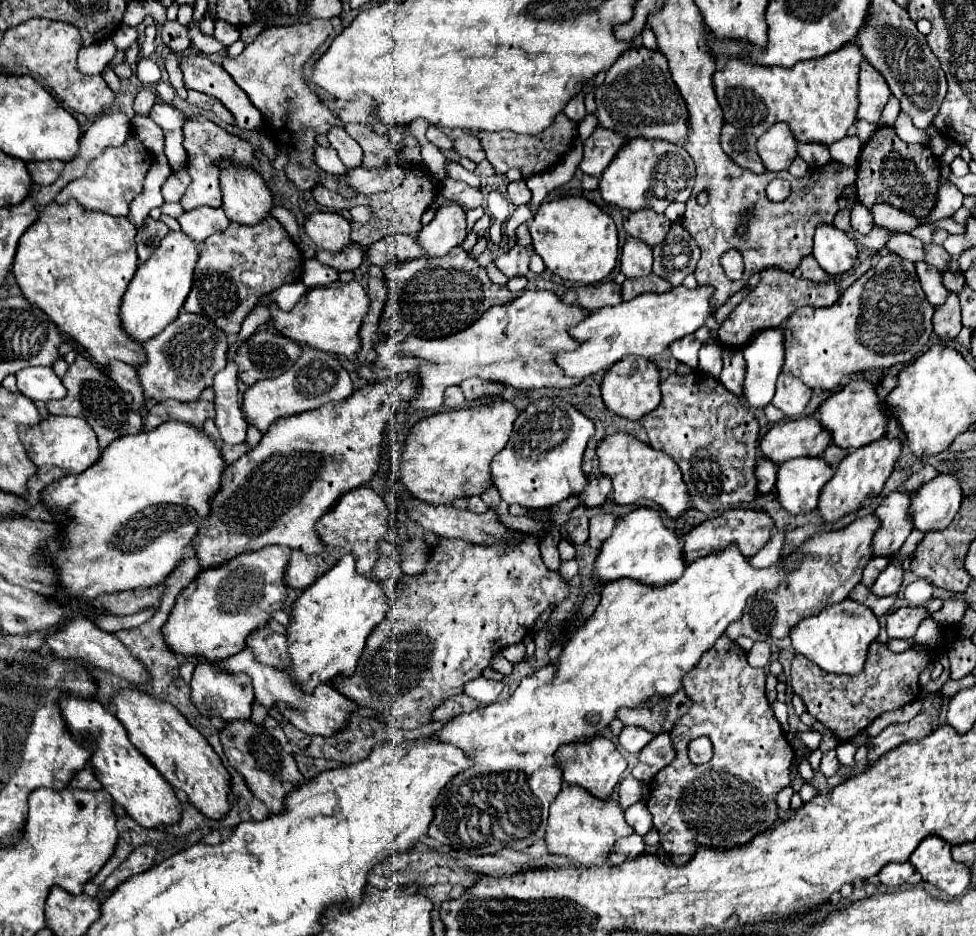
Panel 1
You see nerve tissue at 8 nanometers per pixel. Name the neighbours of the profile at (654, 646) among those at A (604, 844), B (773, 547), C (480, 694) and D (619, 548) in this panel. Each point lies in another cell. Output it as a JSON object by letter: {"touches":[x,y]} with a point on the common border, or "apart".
{"A":{"touches":[548,811]},"B":{"touches":[762,568]},"C":{"touches":[489,704]},"D":{"touches":[646,584]}}

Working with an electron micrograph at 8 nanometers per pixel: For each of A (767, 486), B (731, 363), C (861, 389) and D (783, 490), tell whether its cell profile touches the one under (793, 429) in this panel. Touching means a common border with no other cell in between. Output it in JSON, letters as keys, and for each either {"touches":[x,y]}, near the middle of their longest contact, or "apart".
{"A":{"touches":[768,461]},"B":"apart","C":{"touches":[824,428]},"D":{"touches":[798,457]}}

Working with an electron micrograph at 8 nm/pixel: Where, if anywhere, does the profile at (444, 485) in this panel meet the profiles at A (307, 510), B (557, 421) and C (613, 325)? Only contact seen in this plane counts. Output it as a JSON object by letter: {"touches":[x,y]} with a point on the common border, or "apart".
{"A":{"touches":[386,440]},"B":{"touches":[501,449]},"C":"apart"}

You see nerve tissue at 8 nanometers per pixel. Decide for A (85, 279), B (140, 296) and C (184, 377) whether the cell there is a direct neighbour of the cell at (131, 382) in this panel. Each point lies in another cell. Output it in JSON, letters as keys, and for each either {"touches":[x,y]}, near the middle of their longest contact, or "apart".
{"A":{"touches":[120,360]},"B":"apart","C":{"touches":[141,386]}}

